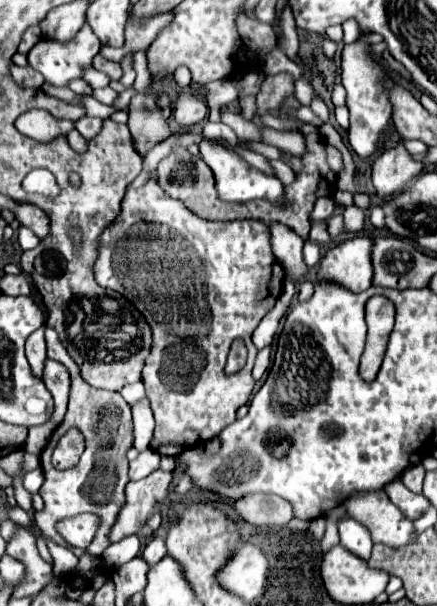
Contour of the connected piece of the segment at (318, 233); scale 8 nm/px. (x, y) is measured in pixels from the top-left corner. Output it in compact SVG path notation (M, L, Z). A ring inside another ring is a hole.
M312 221L310 241L314 241L314 243L324 243L324 245L330 245L330 243L332 243L332 237L328 235L324 221Z

